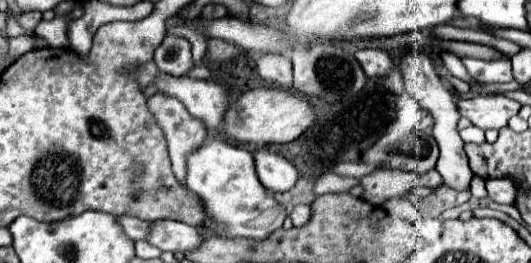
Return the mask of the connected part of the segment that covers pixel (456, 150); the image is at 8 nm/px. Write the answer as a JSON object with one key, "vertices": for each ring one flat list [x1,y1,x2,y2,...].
{"vertices":[[412,50,410,54,402,56,402,60,400,60,400,72,404,76,406,90,410,94,414,94,420,100,422,108,428,110,432,114,432,118,436,120,434,138,436,138,436,142,440,146,440,158,436,162,436,170,442,174,444,184,450,186,450,188,454,188,454,190,458,190,458,192,470,190,470,180,474,178,474,174,472,174,472,170,468,166,468,158,466,158,466,154,462,150,464,142,462,142,462,138,456,132,456,122,458,122,460,114,458,114,456,106,454,106,452,94,448,92,448,88,442,84,442,80,434,72,434,66,432,66,428,54,424,54,424,50]]}

